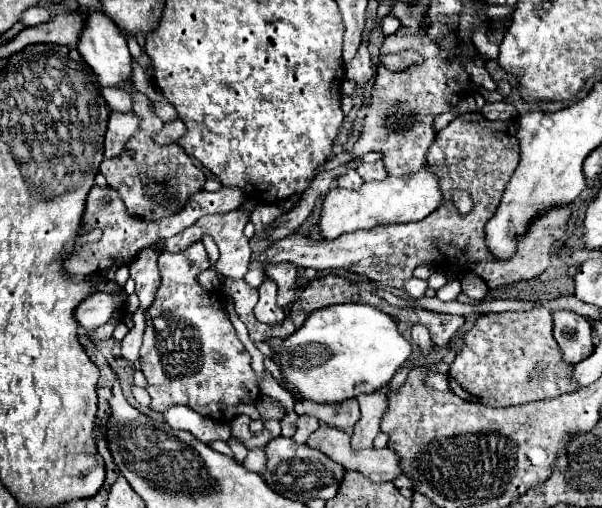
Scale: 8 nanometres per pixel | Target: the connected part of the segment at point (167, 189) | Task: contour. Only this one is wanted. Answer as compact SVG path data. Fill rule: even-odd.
M132 79L128 81L132 91L132 111L134 115L140 117L140 127L134 133L134 137L130 137L130 141L126 143L126 147L122 149L122 153L116 159L104 159L100 163L100 173L106 177L108 185L114 187L122 201L126 203L126 209L146 221L158 221L162 217L168 217L176 211L182 209L182 203L198 193L202 188L202 183L206 181L204 173L192 165L190 157L186 155L186 151L180 145L156 145L152 141L152 135L156 135L162 129L162 119L154 113L154 107L150 105L150 99L136 91L132 85Z

